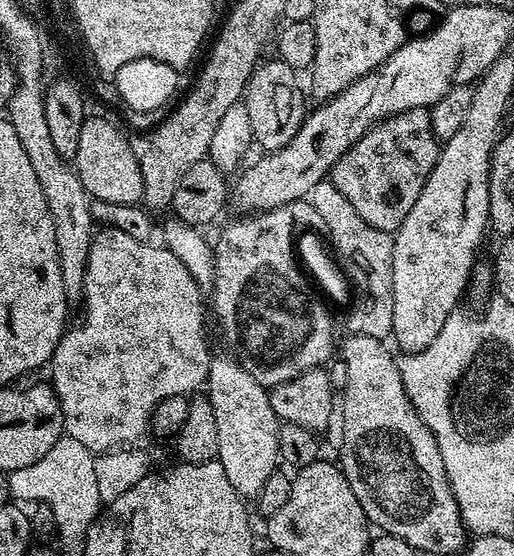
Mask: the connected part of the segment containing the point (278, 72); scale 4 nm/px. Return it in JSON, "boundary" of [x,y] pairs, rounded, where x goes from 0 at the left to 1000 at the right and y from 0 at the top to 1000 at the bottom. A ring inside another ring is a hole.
{"boundary":[[[543,104],[527,106],[500,113],[471,174],[475,196],[486,212],[492,254],[500,261],[508,259],[516,275],[553,266],[556,255],[564,255],[564,248],[580,241],[595,207],[595,192],[591,194],[595,165],[593,160],[591,165],[584,160],[584,151],[576,146],[578,124],[556,119],[556,112]]]}

